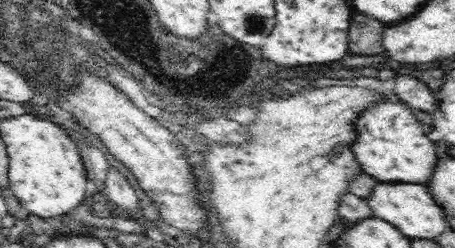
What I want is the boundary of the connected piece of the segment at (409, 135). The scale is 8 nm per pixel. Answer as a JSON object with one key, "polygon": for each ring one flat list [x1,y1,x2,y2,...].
{"polygon":[[384,101,384,105,374,105,360,117,360,141,356,141,356,157,362,169,376,181,392,183,428,183,432,179,434,167,438,163,436,147,428,141,422,125,414,119,404,103]]}

